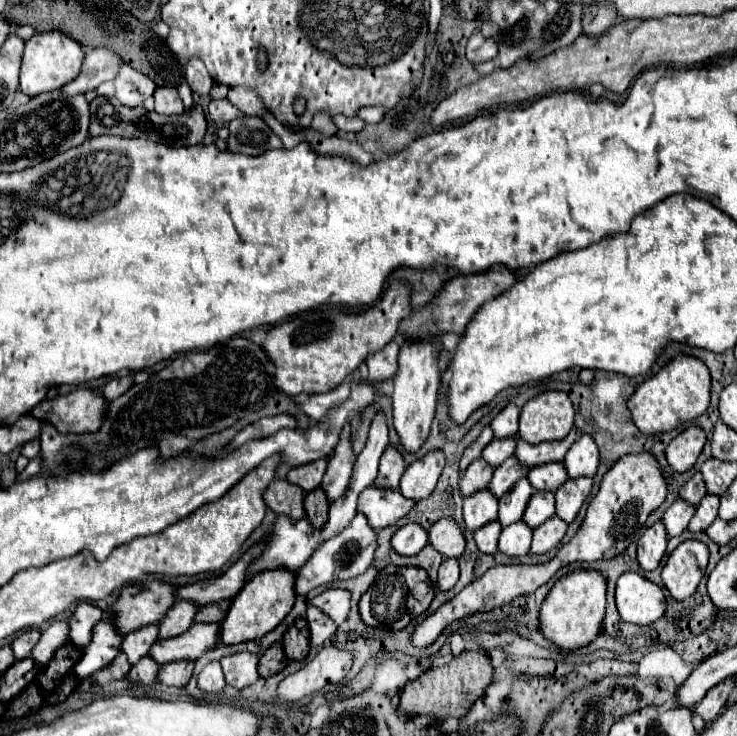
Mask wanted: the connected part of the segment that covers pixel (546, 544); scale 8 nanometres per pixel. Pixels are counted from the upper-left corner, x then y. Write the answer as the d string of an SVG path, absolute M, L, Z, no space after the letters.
M550 517L548 521L544 521L540 527L534 529L534 541L532 541L532 547L530 547L530 553L546 553L550 551L552 547L556 547L562 537L566 535L566 529L568 525L560 519L560 517Z

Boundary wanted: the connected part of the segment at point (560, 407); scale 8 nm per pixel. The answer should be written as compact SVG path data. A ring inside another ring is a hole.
M546 391L532 397L520 411L518 435L526 443L558 441L568 435L574 425L574 405L562 391Z

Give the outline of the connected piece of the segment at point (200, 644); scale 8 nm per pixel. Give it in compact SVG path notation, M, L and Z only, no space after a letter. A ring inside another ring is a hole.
M194 623L184 635L174 639L160 639L150 651L150 655L158 663L172 663L176 659L198 661L210 649L220 647L220 639L216 639L216 631L220 631L220 623Z

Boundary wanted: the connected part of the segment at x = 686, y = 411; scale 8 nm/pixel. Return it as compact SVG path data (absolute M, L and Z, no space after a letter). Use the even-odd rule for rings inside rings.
M676 355L660 371L648 377L628 399L628 409L632 411L634 423L642 433L664 433L676 429L680 423L696 419L708 409L710 403L710 375L708 367L692 355Z

